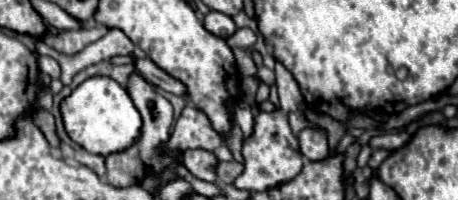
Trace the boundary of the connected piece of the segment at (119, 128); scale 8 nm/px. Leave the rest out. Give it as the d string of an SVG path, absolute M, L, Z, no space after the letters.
M94 76L78 84L72 94L60 102L60 112L66 134L84 150L100 156L128 148L138 138L142 126L142 118L138 116L128 92L108 76Z

